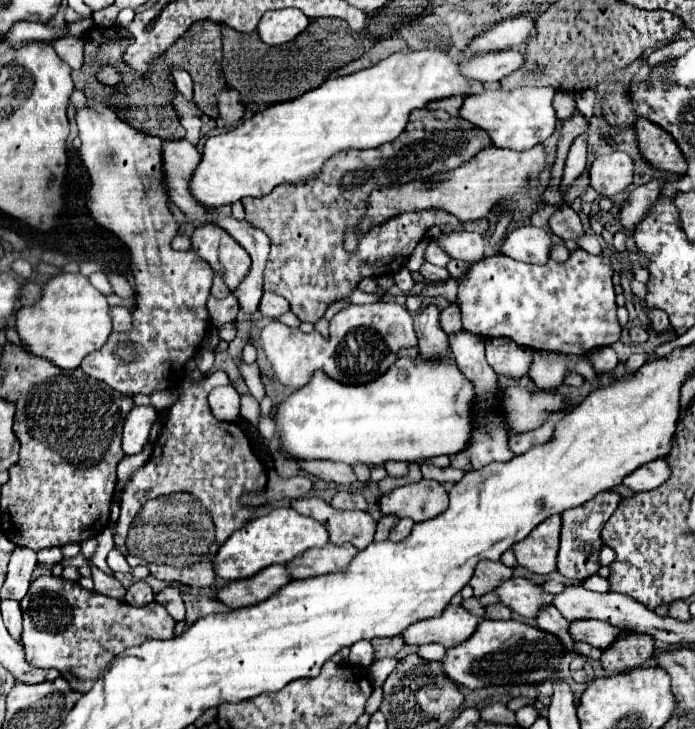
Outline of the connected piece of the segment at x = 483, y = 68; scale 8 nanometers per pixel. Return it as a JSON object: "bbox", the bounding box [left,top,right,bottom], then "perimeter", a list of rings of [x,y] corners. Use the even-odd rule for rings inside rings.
{"bbox":[459,51,525,81],"perimeter":[[[495,51],[495,53],[483,53],[475,55],[459,65],[459,71],[463,77],[471,81],[501,81],[509,73],[517,71],[523,65],[525,55],[521,51]]]}

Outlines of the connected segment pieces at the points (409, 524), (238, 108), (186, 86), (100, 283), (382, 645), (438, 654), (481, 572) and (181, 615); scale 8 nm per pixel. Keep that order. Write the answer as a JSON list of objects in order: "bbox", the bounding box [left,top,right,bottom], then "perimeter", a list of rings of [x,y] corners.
[{"bbox":[389,519,413,541],"perimeter":[[[401,519],[393,529],[391,529],[391,535],[389,535],[389,541],[403,541],[409,533],[411,533],[411,529],[413,529],[413,521],[411,519]]]},{"bbox":[217,89,245,129],"perimeter":[[[225,89],[219,93],[219,117],[217,117],[217,125],[221,129],[227,129],[231,125],[235,125],[245,113],[243,103],[239,101],[239,93]]]},{"bbox":[173,67,193,103],"perimeter":[[[173,67],[173,77],[175,77],[175,85],[177,85],[177,91],[193,103],[193,79],[187,71],[179,69],[179,67]]]},{"bbox":[89,271,113,295],"perimeter":[[[99,271],[99,273],[93,273],[93,275],[89,275],[89,281],[91,281],[91,285],[93,285],[95,289],[99,289],[103,295],[111,295],[111,293],[113,293],[105,273],[101,273],[101,271]]]},{"bbox":[371,635,405,659],"perimeter":[[[397,635],[391,639],[371,639],[371,645],[375,649],[375,659],[385,659],[385,657],[395,657],[405,643],[401,635]]]},{"bbox":[417,645,445,661],"perimeter":[[[421,645],[417,649],[417,655],[427,661],[441,661],[445,655],[445,647],[443,645]]]},{"bbox":[471,561,513,597],"perimeter":[[[483,561],[475,567],[475,575],[471,577],[471,587],[475,597],[481,597],[485,593],[491,593],[499,587],[499,583],[511,579],[513,569],[505,567],[503,563],[491,563],[491,561]]]},{"bbox":[155,587,185,621],"perimeter":[[[165,587],[161,593],[155,595],[155,601],[159,605],[163,605],[175,621],[185,619],[185,605],[183,605],[183,599],[181,599],[181,593],[177,587]]]}]

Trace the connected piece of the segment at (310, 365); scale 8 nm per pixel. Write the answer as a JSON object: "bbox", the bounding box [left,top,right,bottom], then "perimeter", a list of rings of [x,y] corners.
{"bbox":[259,301,417,389],"perimeter":[[[377,301],[377,303],[371,303],[371,305],[349,305],[343,311],[339,311],[331,319],[329,335],[327,337],[323,337],[317,331],[303,333],[299,329],[291,329],[287,325],[283,325],[281,321],[271,321],[271,323],[267,323],[261,329],[259,343],[261,343],[261,349],[265,351],[267,361],[271,363],[275,379],[281,385],[299,389],[299,387],[303,387],[303,385],[307,385],[311,381],[311,377],[313,377],[313,373],[317,369],[325,371],[331,379],[337,379],[341,383],[351,383],[351,385],[367,383],[367,381],[375,379],[377,375],[383,375],[395,363],[397,351],[401,347],[413,347],[413,345],[417,345],[417,339],[415,339],[415,329],[413,329],[411,313],[405,307],[401,307],[395,301]]]}

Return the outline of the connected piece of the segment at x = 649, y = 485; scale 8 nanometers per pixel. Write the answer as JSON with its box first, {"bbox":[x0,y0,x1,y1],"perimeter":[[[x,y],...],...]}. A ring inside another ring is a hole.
{"bbox":[623,459,671,493],"perimeter":[[[655,459],[651,463],[645,463],[631,475],[627,475],[627,479],[623,479],[623,485],[627,485],[629,489],[633,489],[637,493],[651,491],[651,489],[657,489],[661,483],[665,483],[669,477],[671,477],[671,469],[669,469],[667,461]]]}

